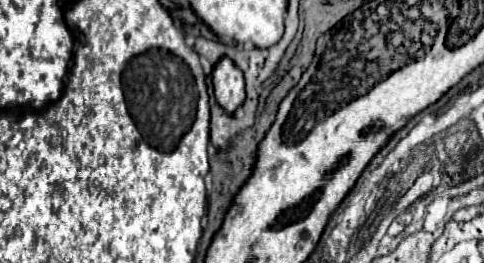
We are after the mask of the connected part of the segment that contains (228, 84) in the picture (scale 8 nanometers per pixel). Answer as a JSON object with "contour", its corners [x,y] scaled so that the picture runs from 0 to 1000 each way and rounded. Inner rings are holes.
{"contour":[[[457,221],[440,259],[436,304],[452,403],[469,433],[486,433],[486,418],[506,388],[506,312],[498,266],[473,221]]]}

